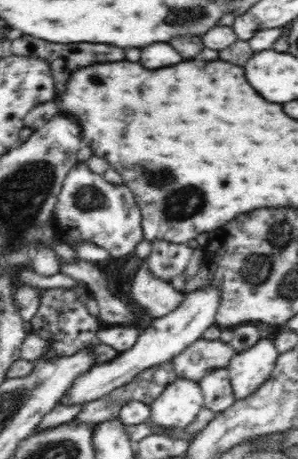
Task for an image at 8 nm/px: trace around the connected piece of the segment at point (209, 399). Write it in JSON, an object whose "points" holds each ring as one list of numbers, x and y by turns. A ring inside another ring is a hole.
{"points":[[227,368,210,372,198,383,204,396,204,407,210,411,219,414,232,407,236,401]]}

